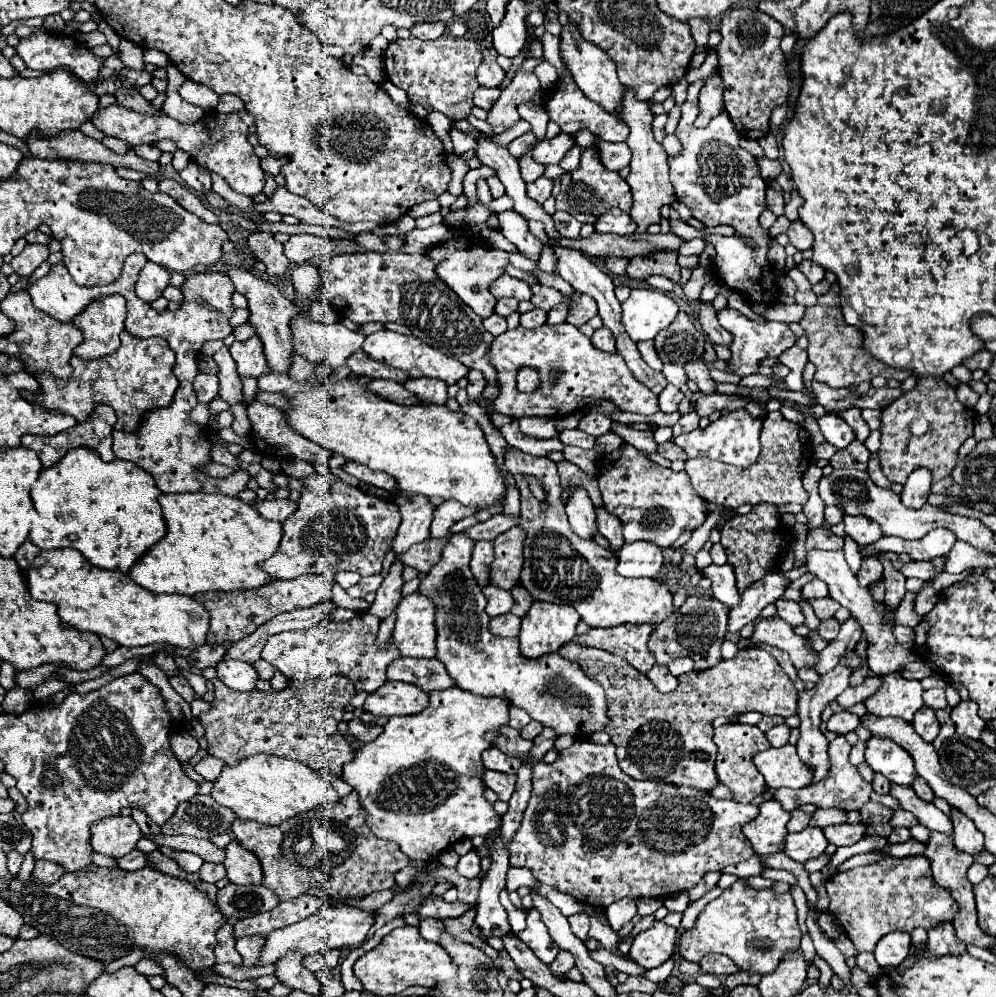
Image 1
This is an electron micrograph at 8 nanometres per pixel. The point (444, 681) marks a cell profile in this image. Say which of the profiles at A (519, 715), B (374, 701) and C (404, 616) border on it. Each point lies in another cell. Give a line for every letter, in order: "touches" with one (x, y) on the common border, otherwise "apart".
A: apart
B: touches (410, 684)
C: touches (418, 657)

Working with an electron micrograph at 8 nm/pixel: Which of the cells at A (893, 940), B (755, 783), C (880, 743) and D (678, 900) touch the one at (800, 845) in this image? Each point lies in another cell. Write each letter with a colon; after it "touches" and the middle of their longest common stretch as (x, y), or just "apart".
A: apart
B: apart
C: apart
D: apart

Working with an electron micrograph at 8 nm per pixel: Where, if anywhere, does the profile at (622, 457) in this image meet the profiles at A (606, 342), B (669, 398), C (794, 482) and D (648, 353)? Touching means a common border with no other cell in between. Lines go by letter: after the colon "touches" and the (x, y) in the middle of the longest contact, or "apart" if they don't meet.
A: apart
B: apart
C: touches (692, 487)
D: apart

